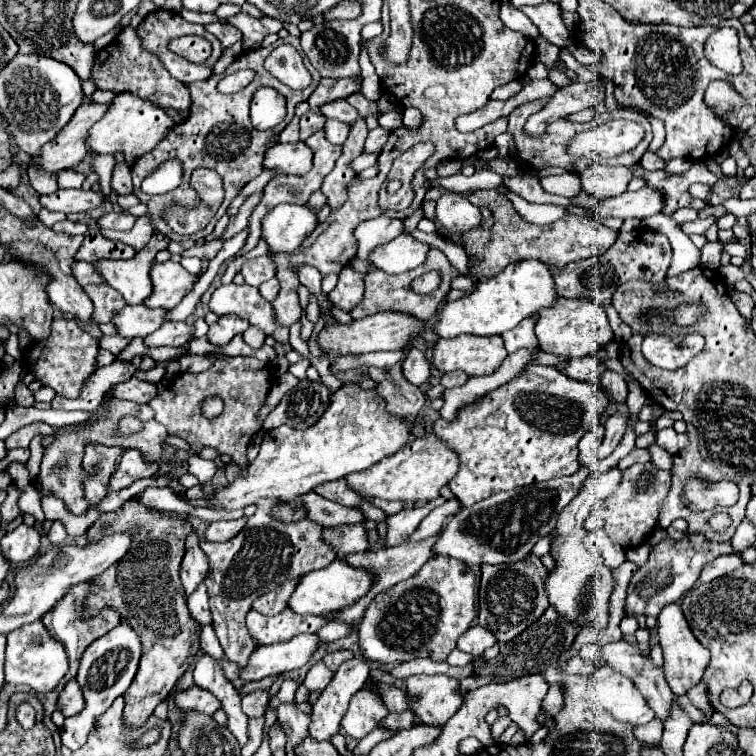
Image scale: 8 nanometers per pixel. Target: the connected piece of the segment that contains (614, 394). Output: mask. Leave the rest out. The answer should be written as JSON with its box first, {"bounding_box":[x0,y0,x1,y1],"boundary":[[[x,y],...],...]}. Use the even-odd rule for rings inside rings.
{"bounding_box":[598,370,628,402],"boundary":[[[606,370],[606,372],[600,374],[598,382],[600,382],[600,386],[608,392],[608,396],[610,396],[614,402],[624,402],[624,400],[626,400],[626,396],[628,396],[628,386],[626,386],[626,382],[624,382],[624,378],[622,378],[620,374]]]}

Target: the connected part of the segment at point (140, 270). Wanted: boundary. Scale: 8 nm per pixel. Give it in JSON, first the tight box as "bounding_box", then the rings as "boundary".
{"bounding_box":[94,234,168,304],"boundary":[[[154,234],[148,246],[130,260],[96,260],[94,268],[108,286],[118,290],[128,304],[142,304],[152,292],[151,262],[157,252],[166,249],[168,236]]]}

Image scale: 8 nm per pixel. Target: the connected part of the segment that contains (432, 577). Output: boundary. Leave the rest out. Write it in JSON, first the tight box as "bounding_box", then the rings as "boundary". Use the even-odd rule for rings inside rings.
{"bounding_box":[360,556,474,664],"boundary":[[[448,556],[430,558],[422,570],[410,580],[398,582],[394,588],[378,594],[370,608],[364,612],[360,622],[360,652],[366,660],[376,660],[380,664],[402,664],[412,658],[428,656],[432,660],[446,660],[446,656],[456,648],[456,640],[470,628],[474,620],[474,574],[460,560],[450,560]]]}

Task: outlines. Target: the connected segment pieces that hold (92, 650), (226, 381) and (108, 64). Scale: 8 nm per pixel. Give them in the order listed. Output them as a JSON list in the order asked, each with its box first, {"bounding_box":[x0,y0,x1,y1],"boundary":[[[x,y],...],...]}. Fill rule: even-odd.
[{"bounding_box":[60,622,142,750],"boundary":[[[122,622],[116,628],[112,628],[108,634],[104,634],[98,640],[94,640],[86,648],[86,652],[82,654],[82,660],[80,660],[78,676],[76,676],[86,704],[84,704],[84,710],[80,714],[76,714],[72,718],[66,718],[64,728],[60,729],[60,736],[64,746],[75,750],[86,743],[96,718],[110,708],[114,698],[118,698],[120,694],[124,694],[128,690],[130,682],[134,680],[134,676],[138,672],[140,654],[142,654],[140,638],[138,638],[138,634],[126,622]]]},{"bounding_box":[152,356,272,470],"boundary":[[[248,356],[218,358],[214,366],[200,374],[178,374],[152,402],[154,420],[164,424],[170,434],[188,442],[192,452],[200,454],[200,448],[216,448],[220,454],[230,454],[232,460],[246,470],[246,448],[252,436],[260,430],[256,420],[260,404],[266,400],[272,386],[270,364]],[[210,396],[220,396],[224,410],[216,418],[202,416],[202,402]]]},{"bounding_box":[90,26,190,112],"boundary":[[[126,26],[116,36],[116,40],[112,44],[108,44],[106,48],[96,52],[90,80],[96,84],[96,88],[110,90],[110,92],[116,92],[116,94],[120,94],[120,92],[132,94],[132,88],[136,86],[142,92],[140,98],[144,98],[144,100],[148,100],[148,102],[164,108],[164,110],[174,108],[174,110],[188,112],[188,106],[190,106],[188,86],[170,78],[170,74],[166,72],[166,68],[162,66],[158,56],[142,46],[142,40],[132,26]]]}]

